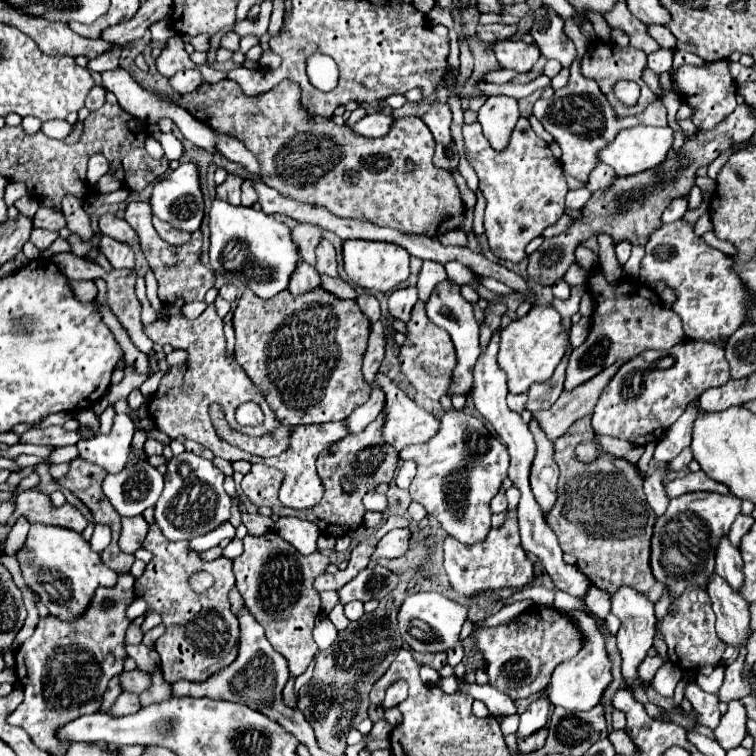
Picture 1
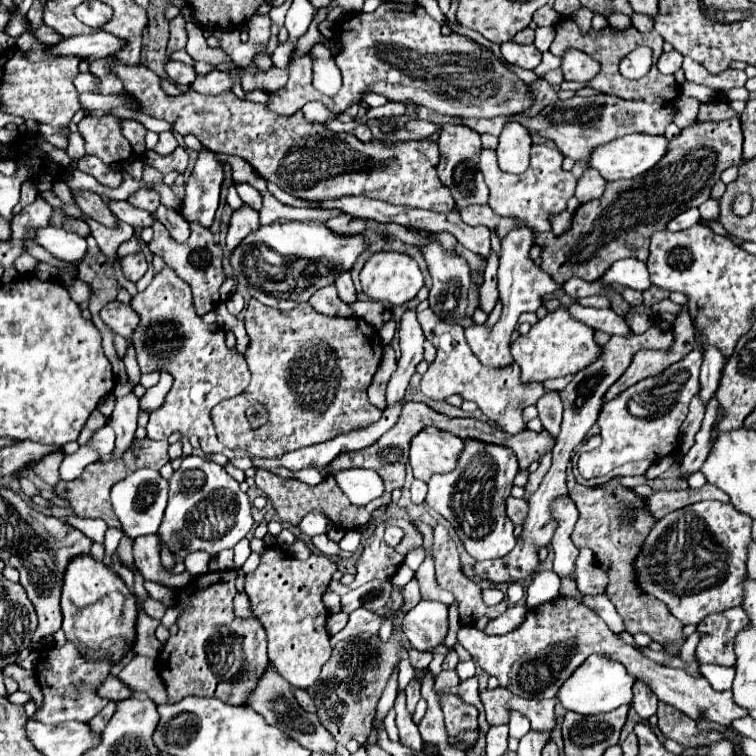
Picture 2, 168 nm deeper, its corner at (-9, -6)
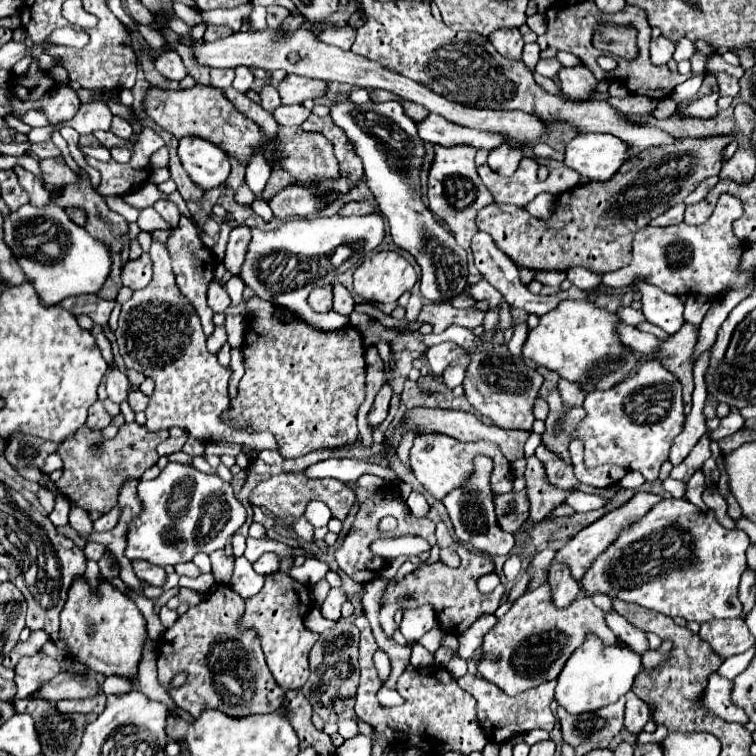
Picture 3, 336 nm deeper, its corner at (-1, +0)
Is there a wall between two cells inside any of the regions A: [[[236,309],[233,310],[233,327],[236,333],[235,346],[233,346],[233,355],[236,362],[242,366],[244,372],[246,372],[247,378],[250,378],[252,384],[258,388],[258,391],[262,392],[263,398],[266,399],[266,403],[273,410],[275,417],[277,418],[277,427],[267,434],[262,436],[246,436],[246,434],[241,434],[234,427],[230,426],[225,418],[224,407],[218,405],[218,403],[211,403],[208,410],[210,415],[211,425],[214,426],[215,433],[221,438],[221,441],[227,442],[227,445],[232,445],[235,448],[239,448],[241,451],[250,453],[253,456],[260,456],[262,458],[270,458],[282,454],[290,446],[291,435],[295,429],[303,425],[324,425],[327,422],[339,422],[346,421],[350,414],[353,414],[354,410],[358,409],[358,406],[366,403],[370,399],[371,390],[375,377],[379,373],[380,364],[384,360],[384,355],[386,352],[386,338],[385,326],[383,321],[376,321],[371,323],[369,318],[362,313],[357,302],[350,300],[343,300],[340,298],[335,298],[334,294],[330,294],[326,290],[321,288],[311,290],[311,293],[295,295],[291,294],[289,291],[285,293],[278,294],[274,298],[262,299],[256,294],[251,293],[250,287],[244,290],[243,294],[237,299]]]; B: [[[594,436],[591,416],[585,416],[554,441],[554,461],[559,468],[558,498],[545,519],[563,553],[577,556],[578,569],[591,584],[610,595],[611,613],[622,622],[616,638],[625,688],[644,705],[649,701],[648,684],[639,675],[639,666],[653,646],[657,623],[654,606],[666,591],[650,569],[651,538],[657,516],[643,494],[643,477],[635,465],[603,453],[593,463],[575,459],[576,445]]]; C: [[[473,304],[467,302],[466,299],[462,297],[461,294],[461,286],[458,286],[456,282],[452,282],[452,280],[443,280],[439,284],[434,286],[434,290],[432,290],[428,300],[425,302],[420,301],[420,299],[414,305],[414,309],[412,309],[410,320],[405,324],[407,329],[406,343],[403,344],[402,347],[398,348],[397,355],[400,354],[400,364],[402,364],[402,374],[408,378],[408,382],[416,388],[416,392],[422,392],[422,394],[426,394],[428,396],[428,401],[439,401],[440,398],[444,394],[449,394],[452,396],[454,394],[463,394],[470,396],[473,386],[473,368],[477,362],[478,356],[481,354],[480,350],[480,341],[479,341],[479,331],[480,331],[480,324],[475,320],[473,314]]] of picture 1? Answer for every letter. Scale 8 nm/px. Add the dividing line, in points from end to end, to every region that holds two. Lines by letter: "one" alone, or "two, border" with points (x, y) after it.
A: two, border (371, 323), (361, 366), (363, 379), (370, 385)
B: two, border (611, 597), (621, 586), (629, 586), (643, 593), (654, 605)
C: two, border (425, 303), (426, 316), (449, 335), (455, 349), (456, 364), (453, 367), (448, 393)

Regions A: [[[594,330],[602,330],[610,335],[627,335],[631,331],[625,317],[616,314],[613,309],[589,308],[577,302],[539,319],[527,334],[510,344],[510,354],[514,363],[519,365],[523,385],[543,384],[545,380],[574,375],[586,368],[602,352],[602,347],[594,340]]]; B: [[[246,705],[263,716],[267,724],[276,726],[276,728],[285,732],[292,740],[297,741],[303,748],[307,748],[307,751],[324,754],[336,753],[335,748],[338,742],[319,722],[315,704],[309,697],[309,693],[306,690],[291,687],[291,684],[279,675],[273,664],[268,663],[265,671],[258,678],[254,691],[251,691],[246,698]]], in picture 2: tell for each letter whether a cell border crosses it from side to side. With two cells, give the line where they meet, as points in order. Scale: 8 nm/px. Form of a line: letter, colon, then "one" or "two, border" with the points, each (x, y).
A: two, border (565, 307), (565, 310), (573, 317), (587, 323), (594, 329)
B: two, border (294, 689), (293, 694), (296, 701), (306, 710), (315, 713)

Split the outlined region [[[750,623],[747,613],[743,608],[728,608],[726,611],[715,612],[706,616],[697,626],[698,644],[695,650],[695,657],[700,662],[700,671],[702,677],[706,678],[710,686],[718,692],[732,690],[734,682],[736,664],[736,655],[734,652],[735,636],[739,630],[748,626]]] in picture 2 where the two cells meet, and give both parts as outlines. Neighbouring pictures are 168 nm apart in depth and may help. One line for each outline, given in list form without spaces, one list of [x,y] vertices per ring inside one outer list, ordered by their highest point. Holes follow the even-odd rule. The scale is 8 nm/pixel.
[[[740,607],[715,612],[701,620],[696,630],[698,644],[695,650],[695,657],[700,665],[734,667],[736,664],[735,636],[749,623],[747,613]]]
[[[705,664],[700,665],[700,671],[702,677],[706,678],[710,686],[718,692],[732,690],[735,677],[734,667]]]

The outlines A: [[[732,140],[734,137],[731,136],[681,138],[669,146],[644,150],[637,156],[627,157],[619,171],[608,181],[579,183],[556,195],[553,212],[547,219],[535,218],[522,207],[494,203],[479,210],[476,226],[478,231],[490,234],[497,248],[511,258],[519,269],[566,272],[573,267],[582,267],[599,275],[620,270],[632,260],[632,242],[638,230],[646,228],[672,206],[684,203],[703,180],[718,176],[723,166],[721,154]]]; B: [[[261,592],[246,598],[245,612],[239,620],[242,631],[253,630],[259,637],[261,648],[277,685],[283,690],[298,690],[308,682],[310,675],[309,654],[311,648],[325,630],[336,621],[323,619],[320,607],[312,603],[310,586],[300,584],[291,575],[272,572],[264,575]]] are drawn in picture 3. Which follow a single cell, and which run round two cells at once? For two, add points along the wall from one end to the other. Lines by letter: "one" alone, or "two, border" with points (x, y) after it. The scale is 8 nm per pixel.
A: one
B: two, border (313, 604), (304, 615), (303, 623), (318, 635)

